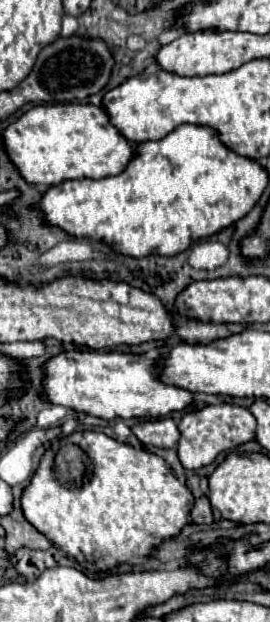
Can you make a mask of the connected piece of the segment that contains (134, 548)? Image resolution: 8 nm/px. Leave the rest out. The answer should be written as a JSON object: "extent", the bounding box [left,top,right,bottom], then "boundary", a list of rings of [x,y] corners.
{"extent":[22,432,194,574],"boundary":[[[82,432],[74,434],[74,438],[78,446],[88,454],[94,470],[80,488],[66,488],[54,476],[54,452],[50,448],[46,450],[30,486],[24,488],[22,494],[24,516],[38,532],[42,532],[52,544],[60,546],[66,556],[76,558],[78,564],[92,574],[106,574],[120,564],[130,564],[130,558],[148,558],[164,540],[180,534],[180,530],[188,524],[190,510],[194,508],[194,496],[186,484],[178,482],[170,466],[160,456],[145,448],[120,444],[102,432]]]}

